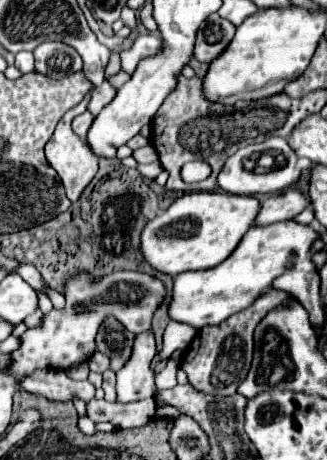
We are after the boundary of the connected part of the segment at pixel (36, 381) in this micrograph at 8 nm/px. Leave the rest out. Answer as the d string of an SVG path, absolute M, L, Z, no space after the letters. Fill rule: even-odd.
M36 370L34 374L28 374L20 380L20 388L42 394L48 400L60 402L72 400L74 396L82 398L84 402L90 402L96 392L96 388L88 380L84 382L70 380L64 370Z

